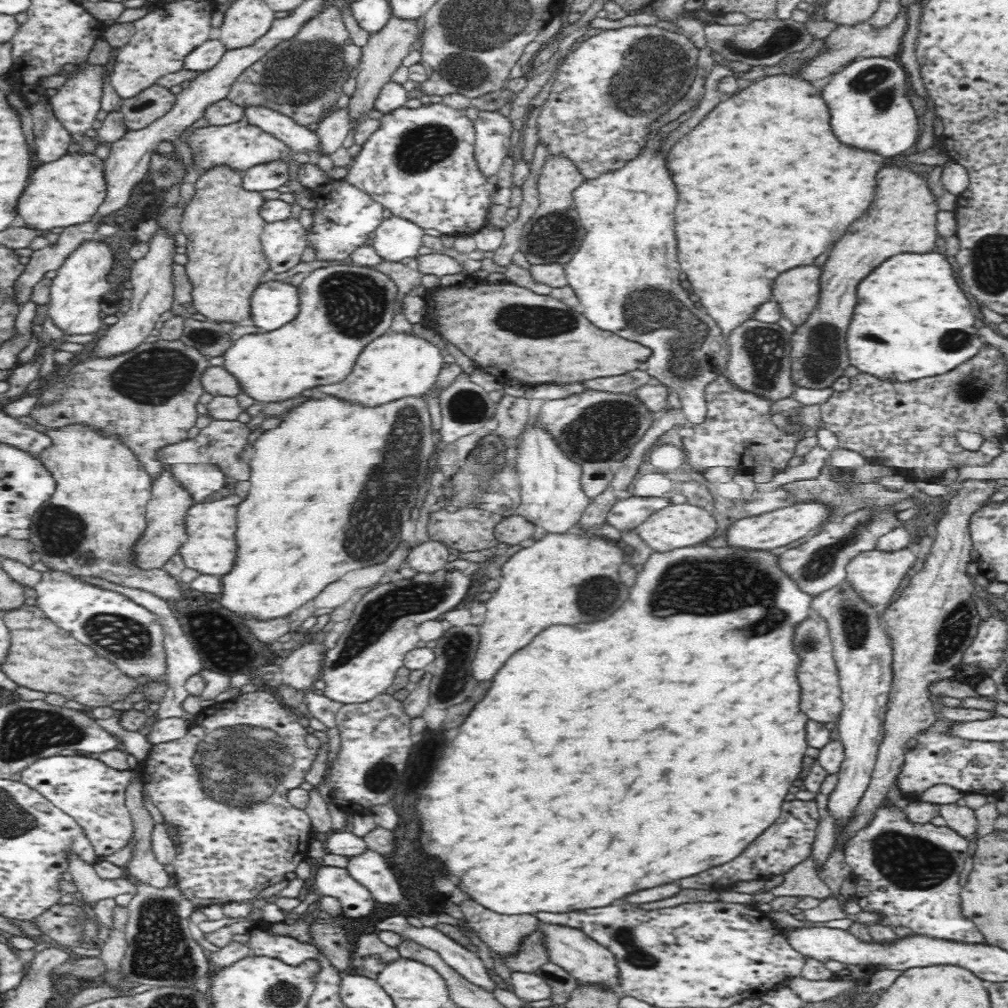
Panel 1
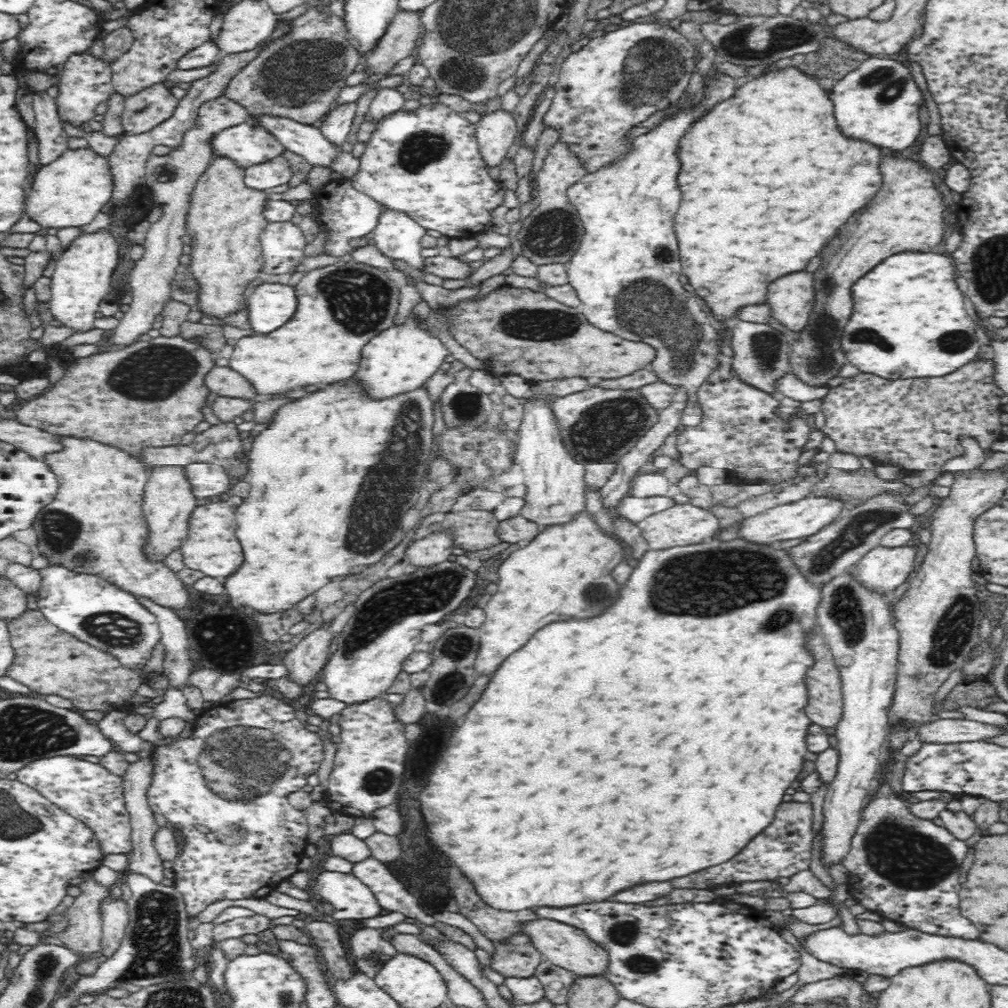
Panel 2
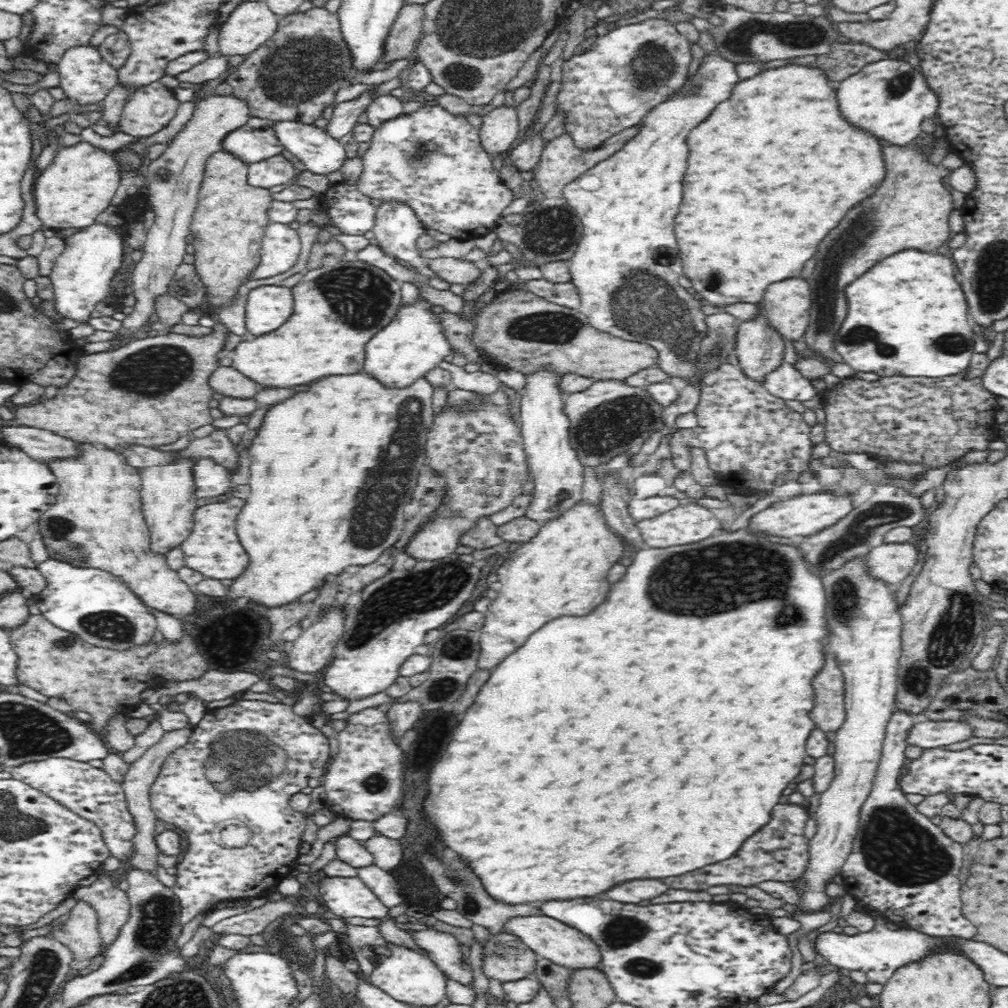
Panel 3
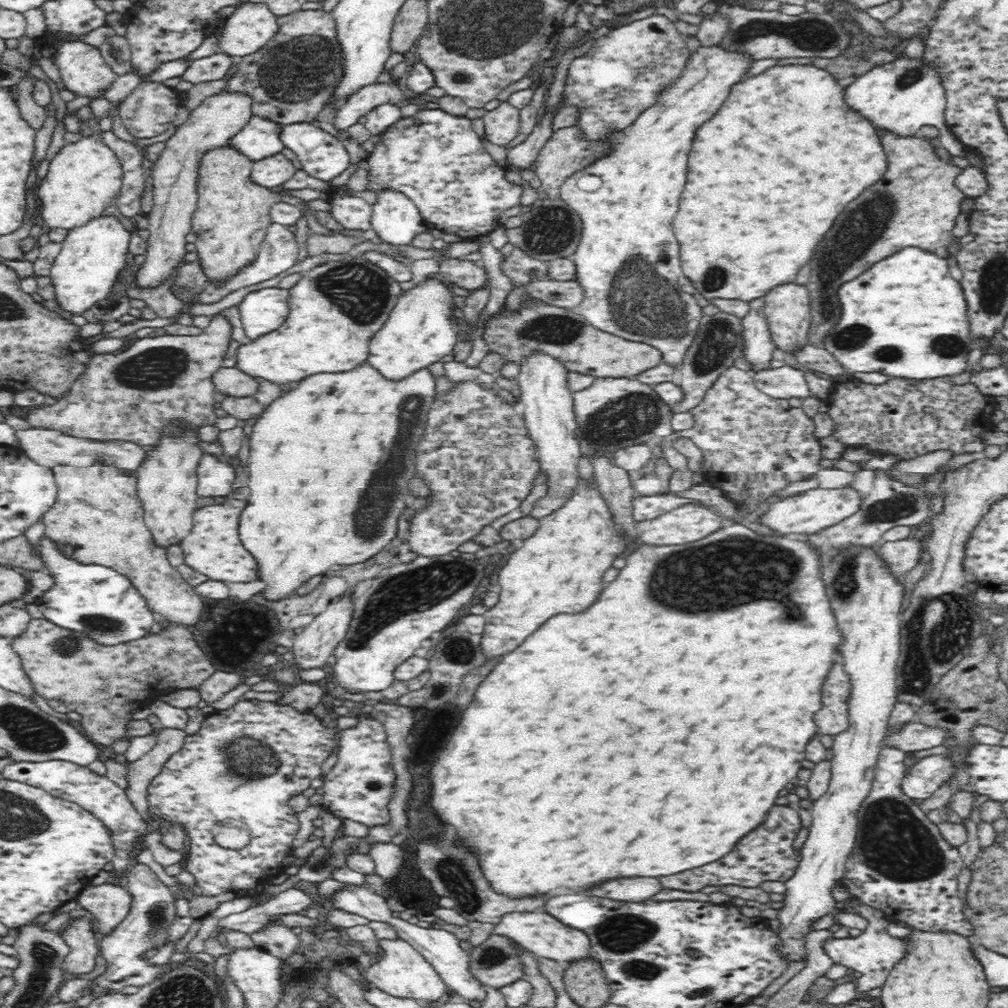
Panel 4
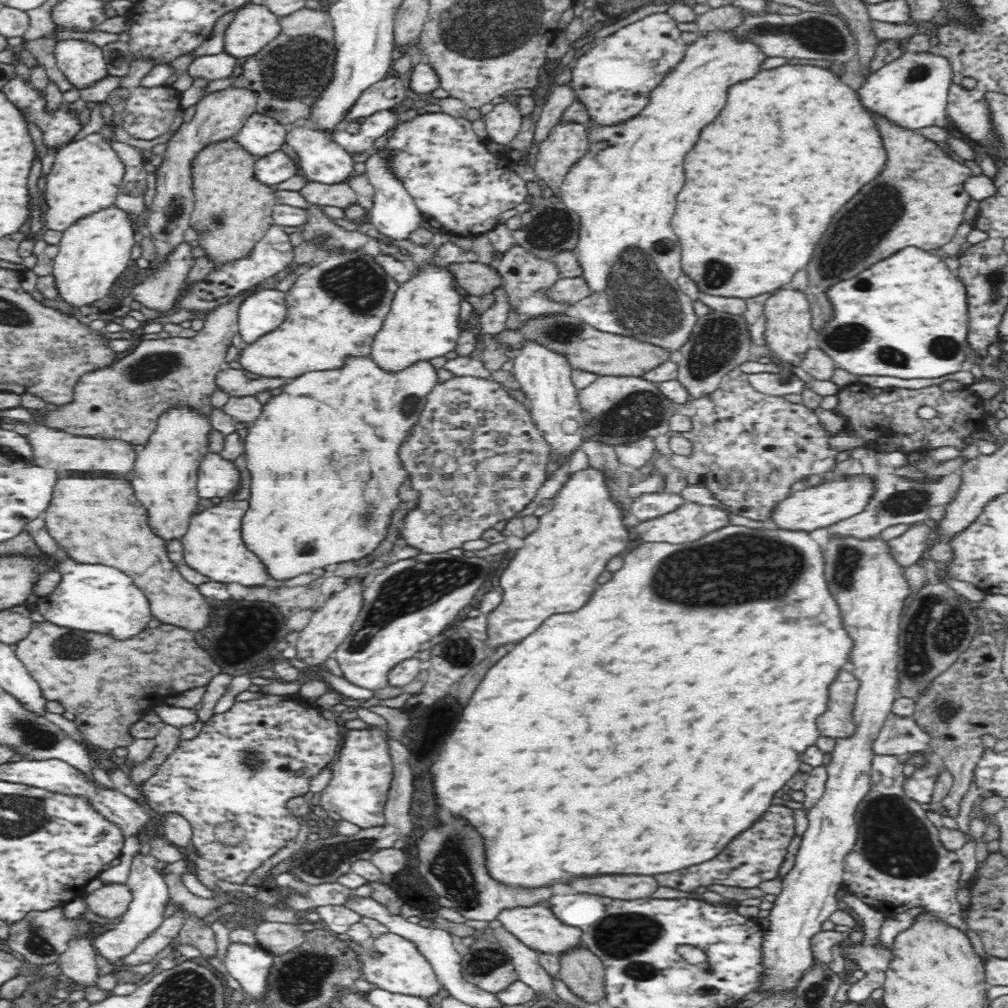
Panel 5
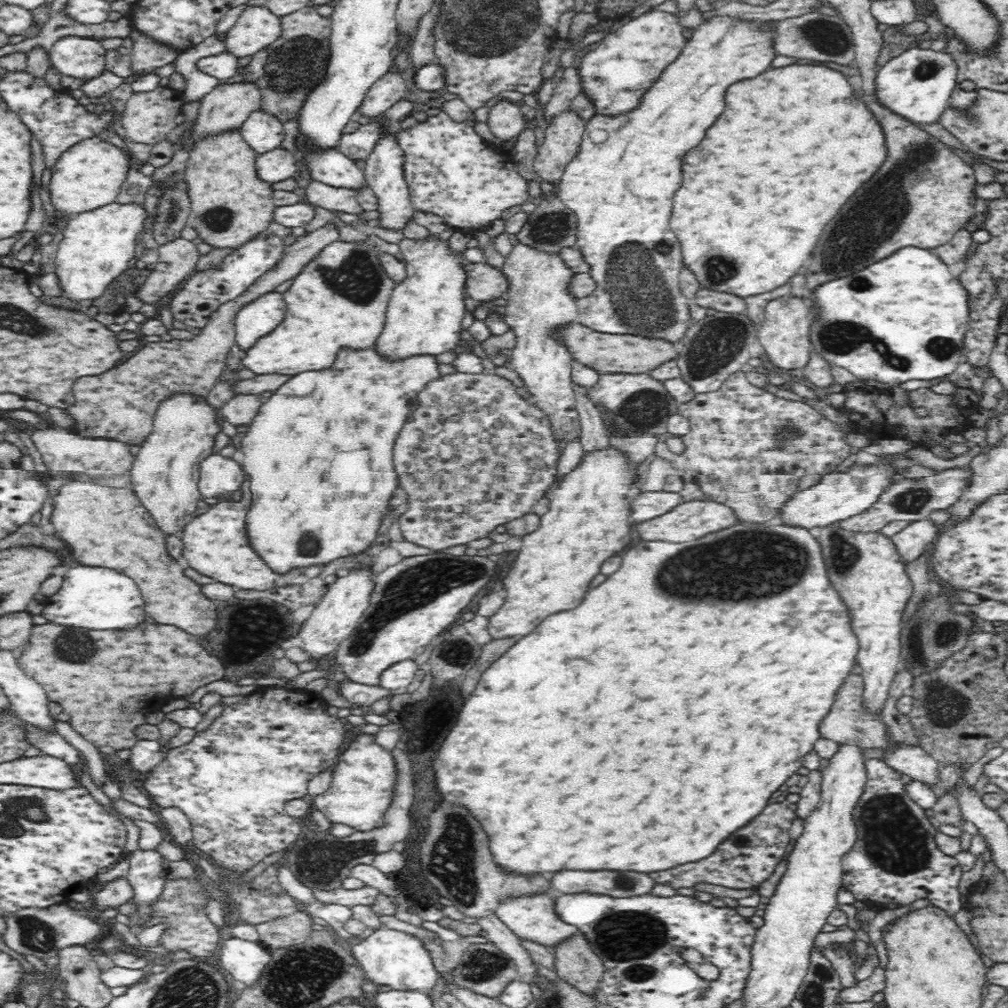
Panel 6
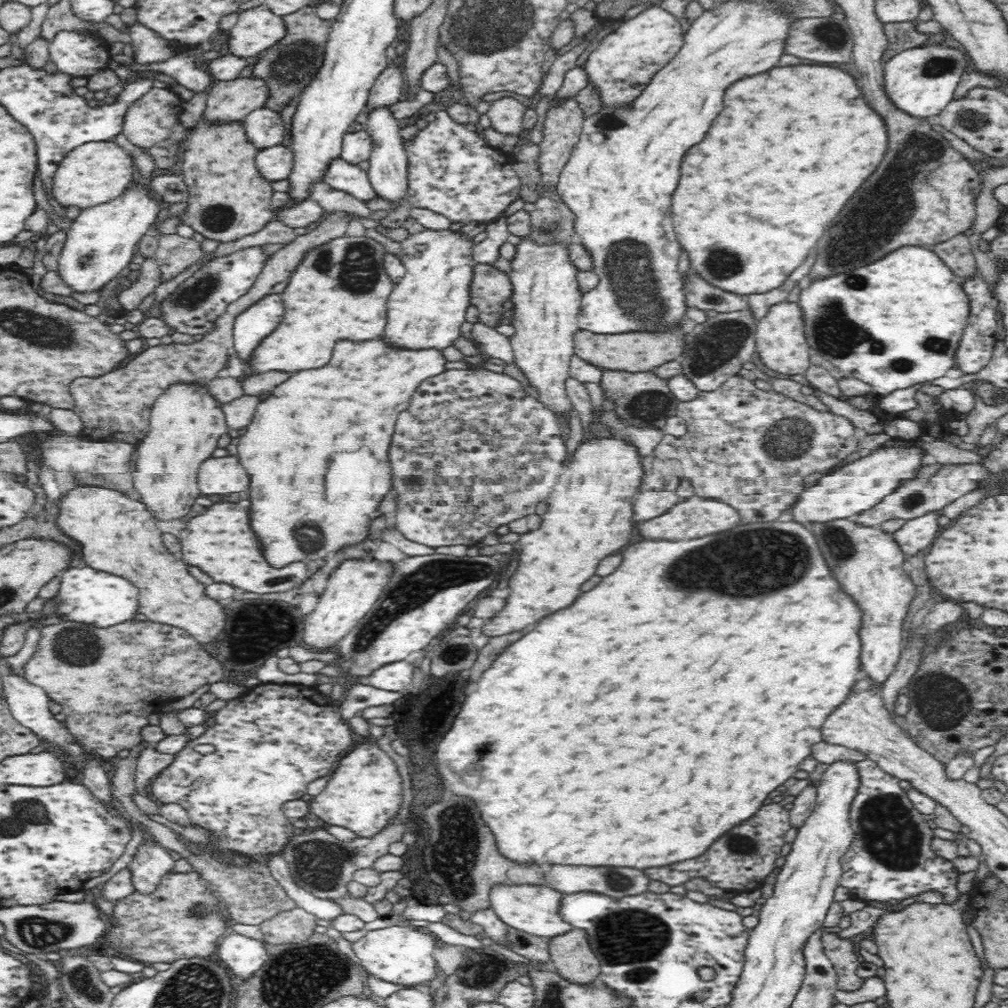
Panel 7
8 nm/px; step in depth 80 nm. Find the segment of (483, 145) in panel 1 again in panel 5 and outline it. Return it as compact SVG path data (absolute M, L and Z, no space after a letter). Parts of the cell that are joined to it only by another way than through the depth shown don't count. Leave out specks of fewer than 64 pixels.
M509 100L494 105L492 110L482 119L490 140L505 146L516 138L522 126L523 114Z

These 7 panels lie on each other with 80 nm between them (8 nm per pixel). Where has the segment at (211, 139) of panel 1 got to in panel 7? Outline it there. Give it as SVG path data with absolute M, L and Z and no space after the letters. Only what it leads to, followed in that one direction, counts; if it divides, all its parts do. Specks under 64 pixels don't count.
M266 107L254 109L243 120L248 139L258 150L280 145L286 139L286 126L280 112Z

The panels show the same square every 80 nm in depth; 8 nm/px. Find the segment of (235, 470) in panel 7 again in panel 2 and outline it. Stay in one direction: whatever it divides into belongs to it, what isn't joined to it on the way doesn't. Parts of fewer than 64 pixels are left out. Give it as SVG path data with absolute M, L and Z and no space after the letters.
M190 463L185 466L193 493L201 501L228 492L232 477L225 468L214 463Z

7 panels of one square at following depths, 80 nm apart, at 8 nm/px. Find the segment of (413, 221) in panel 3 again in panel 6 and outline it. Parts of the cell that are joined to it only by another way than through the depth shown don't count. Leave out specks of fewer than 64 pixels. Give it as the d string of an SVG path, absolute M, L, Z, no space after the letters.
M384 113L372 119L378 124L378 140L366 160L363 171L367 184L378 199L377 211L380 213L378 227L400 231L408 220L412 220L412 210L414 210L405 180L405 152L398 143L397 134L390 130L390 122Z

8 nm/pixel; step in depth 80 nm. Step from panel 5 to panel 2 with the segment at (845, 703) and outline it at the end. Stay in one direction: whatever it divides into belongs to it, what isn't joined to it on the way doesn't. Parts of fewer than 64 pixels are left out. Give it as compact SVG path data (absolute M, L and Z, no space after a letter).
M818 630L810 638L810 649L816 665L806 678L809 703L806 714L809 720L823 728L834 728L842 721L843 691L840 670L835 664L831 650Z

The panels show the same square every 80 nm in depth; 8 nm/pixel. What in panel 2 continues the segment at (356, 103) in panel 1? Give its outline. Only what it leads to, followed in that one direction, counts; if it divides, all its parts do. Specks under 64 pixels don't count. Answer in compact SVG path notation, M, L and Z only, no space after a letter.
M400 9L394 16L386 34L378 42L378 48L364 58L364 72L370 76L364 83L378 82L390 74L399 60L408 58L416 48L418 36L422 32L421 12Z

